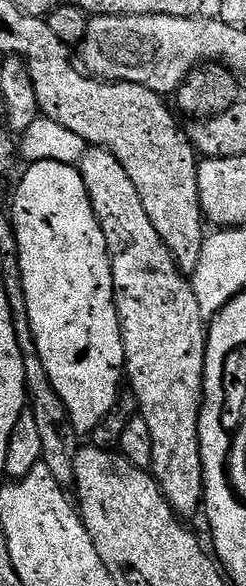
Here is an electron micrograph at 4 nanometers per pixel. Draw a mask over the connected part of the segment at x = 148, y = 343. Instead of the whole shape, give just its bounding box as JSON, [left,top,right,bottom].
[78,146,208,518]

